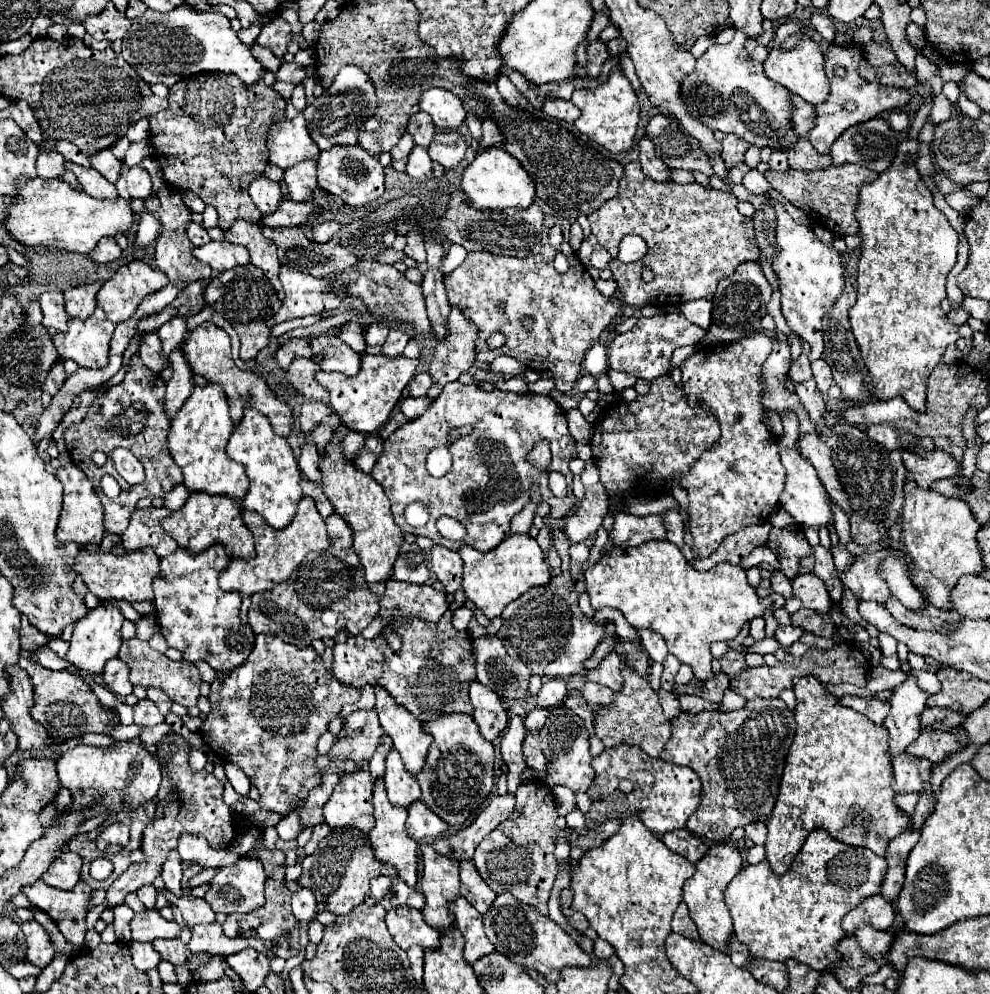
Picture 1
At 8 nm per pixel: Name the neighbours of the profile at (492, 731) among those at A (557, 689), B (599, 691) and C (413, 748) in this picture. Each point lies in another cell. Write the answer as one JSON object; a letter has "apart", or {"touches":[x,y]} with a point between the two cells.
{"A":"apart","B":"apart","C":"apart"}

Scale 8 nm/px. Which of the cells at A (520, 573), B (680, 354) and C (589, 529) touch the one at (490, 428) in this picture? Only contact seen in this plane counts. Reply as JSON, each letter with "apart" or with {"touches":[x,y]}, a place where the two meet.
{"A":{"touches":[483,551]},"B":"apart","C":{"touches":[572,510]}}

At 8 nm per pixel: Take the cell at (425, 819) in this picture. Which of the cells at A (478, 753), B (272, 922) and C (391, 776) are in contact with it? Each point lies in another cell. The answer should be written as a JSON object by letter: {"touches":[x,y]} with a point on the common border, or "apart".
{"A":{"touches":[436,814]},"B":"apart","C":{"touches":[414,801]}}

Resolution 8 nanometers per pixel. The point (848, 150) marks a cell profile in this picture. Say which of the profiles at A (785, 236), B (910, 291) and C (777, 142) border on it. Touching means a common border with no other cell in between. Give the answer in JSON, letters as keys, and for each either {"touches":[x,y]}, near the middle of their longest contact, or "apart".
{"A":"apart","B":{"touches":[894,157]},"C":"apart"}

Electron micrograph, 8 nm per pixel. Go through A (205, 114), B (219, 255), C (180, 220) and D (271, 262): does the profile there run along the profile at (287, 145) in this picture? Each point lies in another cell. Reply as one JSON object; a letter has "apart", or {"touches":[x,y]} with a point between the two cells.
{"A":{"touches":[267,137]},"B":"apart","C":"apart","D":"apart"}

